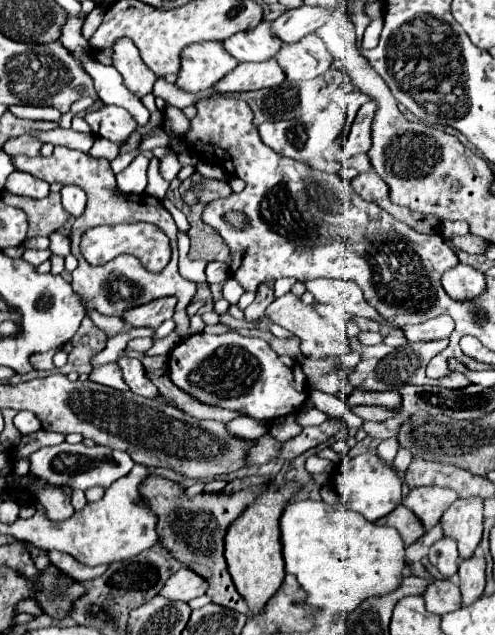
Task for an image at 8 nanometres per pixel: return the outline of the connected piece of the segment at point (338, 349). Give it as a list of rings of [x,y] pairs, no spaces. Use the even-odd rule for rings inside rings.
[[[286,293],[284,297],[278,297],[276,301],[272,301],[266,311],[264,317],[268,317],[272,323],[288,329],[290,333],[294,333],[296,337],[302,339],[302,353],[306,357],[328,357],[328,355],[344,355],[350,351],[350,339],[346,333],[336,333],[334,325],[330,325],[324,317],[320,317],[312,307],[304,305],[296,295]]]

